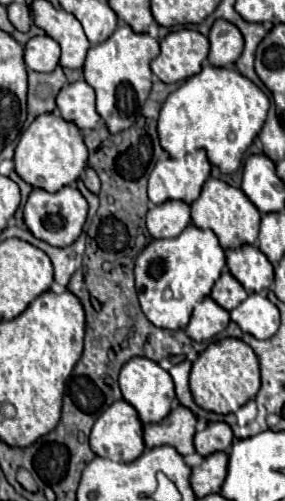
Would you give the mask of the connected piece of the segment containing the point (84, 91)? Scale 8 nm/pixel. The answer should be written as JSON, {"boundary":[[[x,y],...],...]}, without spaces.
{"boundary":[[[85,80],[65,84],[65,90],[57,94],[57,108],[61,116],[73,122],[79,130],[95,128],[101,120],[95,110],[95,90]]]}

